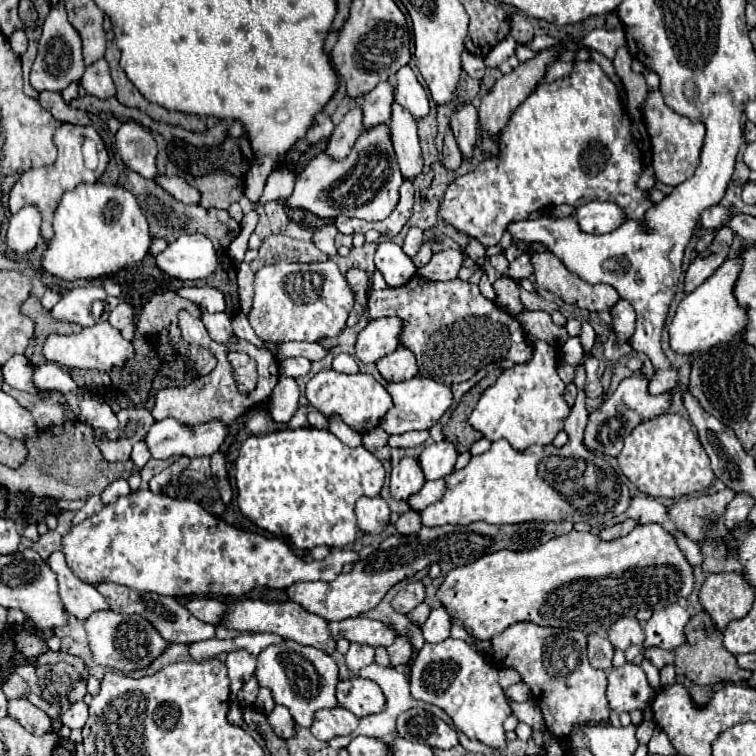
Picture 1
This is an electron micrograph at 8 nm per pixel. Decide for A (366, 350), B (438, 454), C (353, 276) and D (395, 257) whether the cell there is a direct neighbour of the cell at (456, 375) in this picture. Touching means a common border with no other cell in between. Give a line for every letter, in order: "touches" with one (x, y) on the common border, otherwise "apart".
A: touches (395, 317)
B: apart
C: touches (366, 301)
D: touches (404, 283)

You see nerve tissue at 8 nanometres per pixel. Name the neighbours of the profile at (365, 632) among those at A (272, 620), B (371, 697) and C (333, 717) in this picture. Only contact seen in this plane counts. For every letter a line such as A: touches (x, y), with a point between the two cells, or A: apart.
A: touches (331, 632)
B: apart
C: apart

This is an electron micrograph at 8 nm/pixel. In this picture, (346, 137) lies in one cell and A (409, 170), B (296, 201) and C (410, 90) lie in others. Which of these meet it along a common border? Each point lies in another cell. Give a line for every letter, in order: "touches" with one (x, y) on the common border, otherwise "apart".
A: apart
B: touches (348, 153)
C: apart

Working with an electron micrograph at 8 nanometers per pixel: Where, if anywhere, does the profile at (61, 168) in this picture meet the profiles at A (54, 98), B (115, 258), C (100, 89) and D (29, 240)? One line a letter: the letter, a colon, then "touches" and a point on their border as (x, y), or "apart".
A: touches (78, 124)
B: touches (59, 202)
C: apart
D: touches (39, 213)

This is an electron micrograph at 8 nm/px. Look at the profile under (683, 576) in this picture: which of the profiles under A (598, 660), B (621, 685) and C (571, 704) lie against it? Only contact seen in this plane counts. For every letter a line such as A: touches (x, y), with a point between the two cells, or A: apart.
A: touches (597, 633)
B: apart
C: touches (539, 625)

